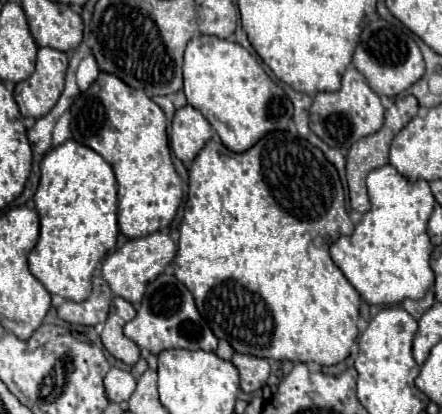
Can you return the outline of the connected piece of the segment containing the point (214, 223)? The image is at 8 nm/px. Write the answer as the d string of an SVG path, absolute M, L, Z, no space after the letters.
M272 132L264 136L260 142L256 142L250 150L238 154L228 150L218 136L214 136L204 150L194 158L190 168L190 180L188 180L188 200L184 210L184 220L180 226L180 242L178 252L172 262L174 274L188 290L192 292L196 300L196 308L200 310L202 318L208 322L216 338L226 340L236 352L250 354L258 358L272 358L272 360L290 360L290 362L316 362L320 366L334 366L348 358L350 348L358 336L358 308L360 308L360 296L356 288L344 278L340 268L330 258L330 244L334 244L340 236L350 236L354 232L354 224L348 218L346 202L344 202L344 190L338 178L336 168L326 160L326 156L312 146L310 142L292 136L290 132Z

